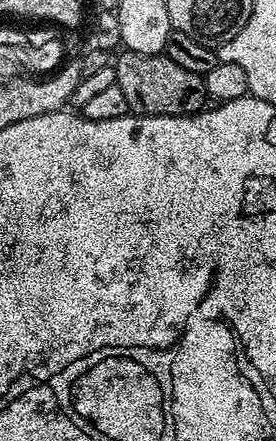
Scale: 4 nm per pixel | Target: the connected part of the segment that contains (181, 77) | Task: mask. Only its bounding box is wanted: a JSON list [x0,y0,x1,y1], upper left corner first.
[113,51,209,116]

